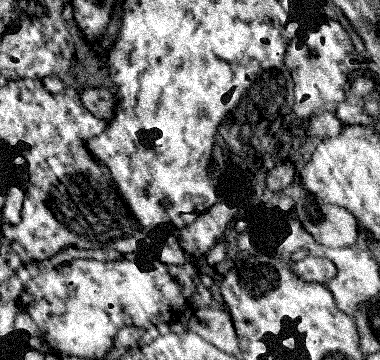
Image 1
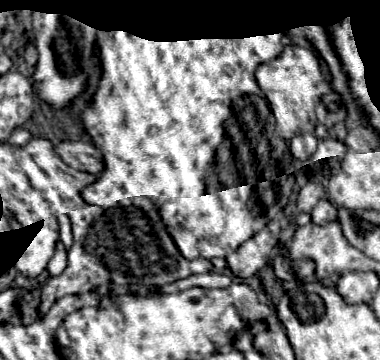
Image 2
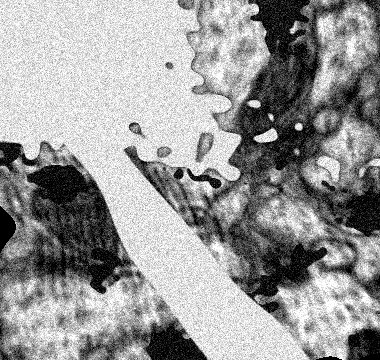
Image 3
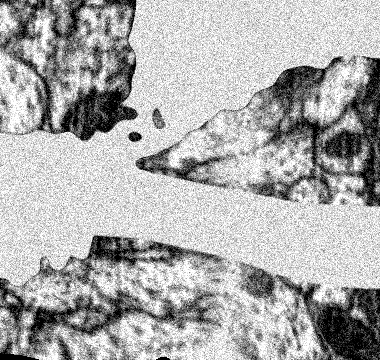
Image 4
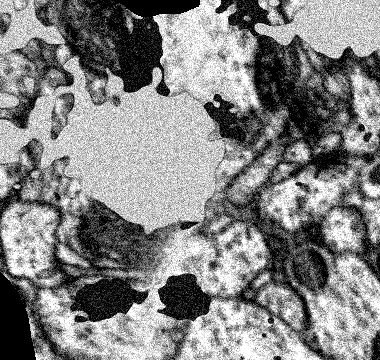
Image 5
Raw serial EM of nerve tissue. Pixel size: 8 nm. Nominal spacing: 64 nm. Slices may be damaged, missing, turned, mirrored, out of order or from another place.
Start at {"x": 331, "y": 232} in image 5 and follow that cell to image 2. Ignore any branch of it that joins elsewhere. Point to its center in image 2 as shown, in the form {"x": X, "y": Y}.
{"x": 355, "y": 288}

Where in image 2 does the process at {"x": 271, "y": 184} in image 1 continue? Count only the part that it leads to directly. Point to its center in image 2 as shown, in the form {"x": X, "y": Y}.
{"x": 310, "y": 195}

